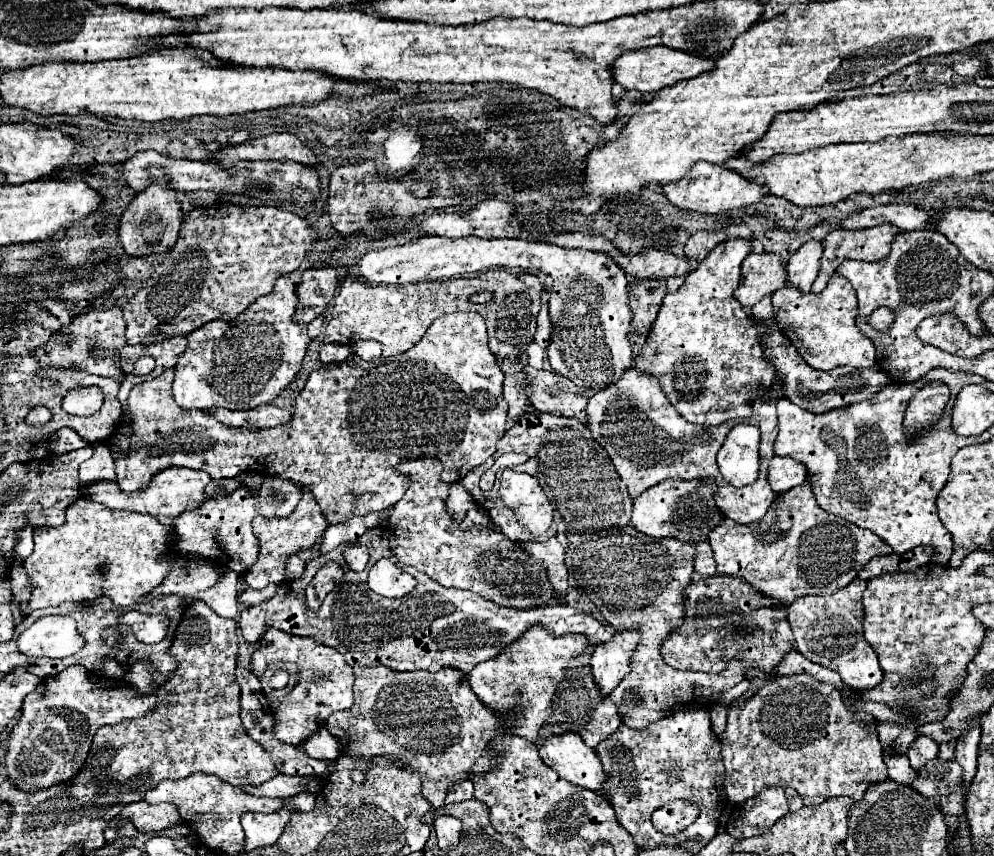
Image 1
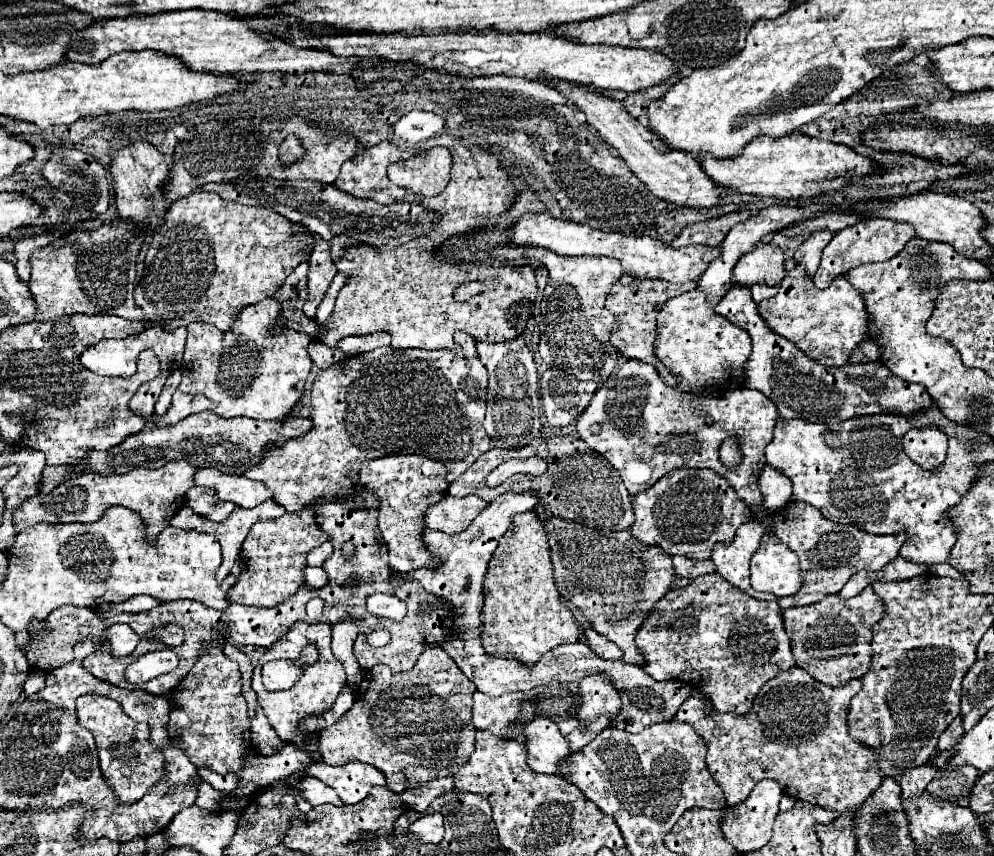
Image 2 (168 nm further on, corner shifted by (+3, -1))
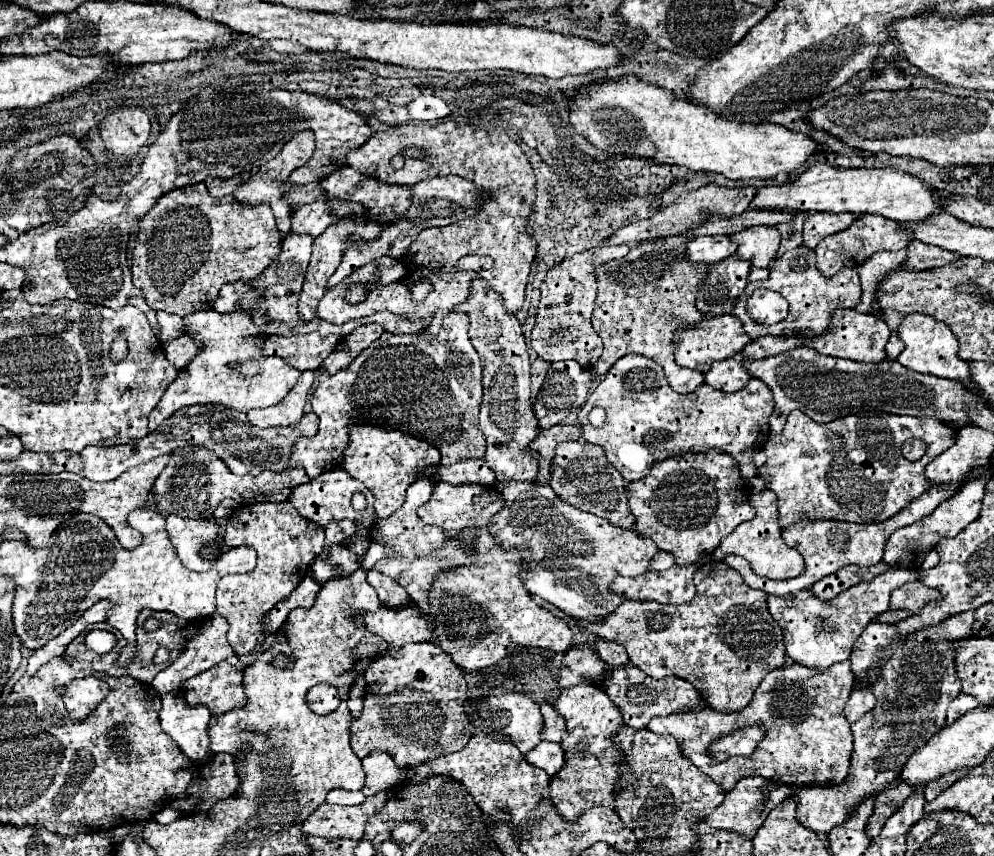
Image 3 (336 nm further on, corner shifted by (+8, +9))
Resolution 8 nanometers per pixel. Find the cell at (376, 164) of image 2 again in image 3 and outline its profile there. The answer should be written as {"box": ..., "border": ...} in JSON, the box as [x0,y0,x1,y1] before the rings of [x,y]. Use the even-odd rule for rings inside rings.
{"box":[318,115,536,337],"border":[[[454,115],[446,117],[446,121],[440,121],[436,125],[402,125],[402,127],[388,127],[384,131],[372,133],[372,137],[360,145],[358,149],[348,151],[346,165],[366,173],[372,179],[380,179],[386,183],[398,183],[398,185],[414,185],[422,179],[430,177],[444,177],[444,175],[458,175],[468,181],[472,181],[480,189],[480,199],[476,203],[476,209],[480,213],[456,221],[452,225],[442,227],[430,227],[424,229],[408,247],[406,255],[400,259],[406,263],[408,277],[394,281],[390,285],[382,285],[378,281],[380,267],[370,263],[356,269],[352,275],[348,275],[342,283],[332,287],[318,305],[318,317],[342,325],[348,319],[360,319],[366,315],[374,315],[378,311],[392,311],[394,315],[408,319],[408,321],[428,321],[428,325],[422,329],[424,337],[436,337],[436,333],[442,327],[442,319],[446,313],[454,311],[454,307],[468,299],[472,289],[472,275],[470,271],[456,273],[454,265],[456,261],[470,253],[476,255],[488,255],[494,259],[494,269],[484,271],[482,279],[502,297],[504,309],[508,313],[518,313],[524,305],[524,289],[528,283],[530,267],[536,255],[536,241],[526,235],[526,217],[530,215],[534,207],[534,173],[532,167],[522,151],[522,147],[512,141],[506,133],[500,131],[488,131],[488,129],[474,129],[466,123],[460,123],[454,119]],[[406,147],[420,147],[426,151],[426,161],[412,161],[408,159],[408,167],[402,167],[394,171],[390,167],[390,159],[400,153]],[[426,279],[432,283],[432,291],[424,301],[414,301],[410,293],[410,283]],[[352,285],[364,285],[368,289],[368,295],[362,303],[348,303],[346,291],[350,291]]]}

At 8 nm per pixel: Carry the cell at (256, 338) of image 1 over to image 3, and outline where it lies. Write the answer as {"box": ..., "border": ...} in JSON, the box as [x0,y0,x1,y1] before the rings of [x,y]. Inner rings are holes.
{"box":[150,311,300,431],"border":[[[194,311],[184,317],[184,335],[200,341],[202,347],[198,355],[178,371],[178,377],[168,385],[156,409],[150,413],[150,431],[154,431],[174,411],[190,405],[212,403],[242,413],[272,407],[288,395],[300,377],[300,371],[288,365],[282,357],[262,355],[264,335],[256,329],[248,311]]]}

